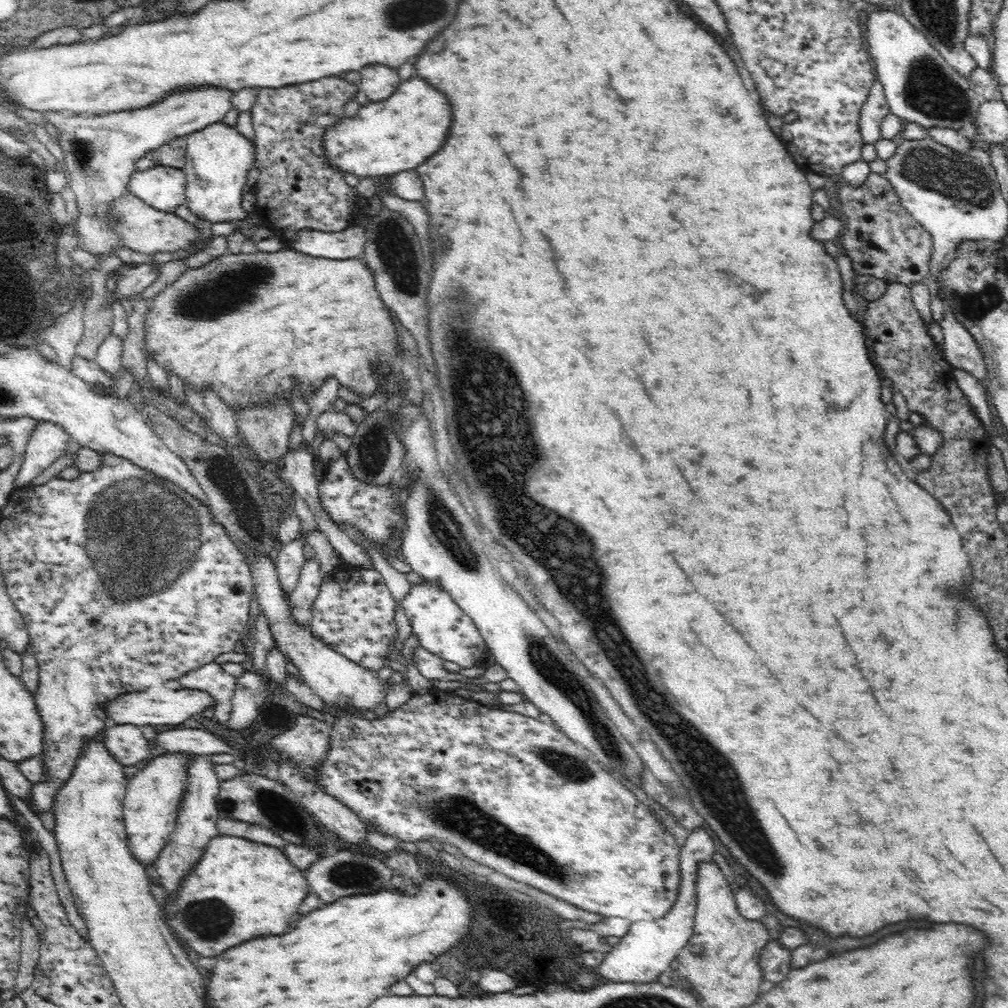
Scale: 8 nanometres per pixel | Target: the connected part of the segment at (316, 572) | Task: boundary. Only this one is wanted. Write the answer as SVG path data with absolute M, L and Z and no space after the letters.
M315 557L312 560L305 558L297 588L289 596L292 619L298 625L308 626L308 624L311 624L311 609L315 598L318 597L319 585L322 584L322 580L324 580L324 575L320 571L317 558Z

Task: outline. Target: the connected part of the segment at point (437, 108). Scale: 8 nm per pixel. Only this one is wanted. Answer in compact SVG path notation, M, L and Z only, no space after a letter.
M420 79L402 81L391 96L360 108L356 118L340 116L321 130L325 166L359 177L381 177L414 169L446 136L446 104Z

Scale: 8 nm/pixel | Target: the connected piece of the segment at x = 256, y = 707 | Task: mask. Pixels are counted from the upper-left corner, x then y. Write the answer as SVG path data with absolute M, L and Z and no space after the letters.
M247 668L237 678L229 728L240 734L254 728L264 703L268 701L268 696L265 679L254 670Z

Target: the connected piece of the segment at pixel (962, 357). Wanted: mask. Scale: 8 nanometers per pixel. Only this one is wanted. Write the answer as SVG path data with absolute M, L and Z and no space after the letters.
M946 314L941 331L944 332L942 350L946 360L954 368L965 370L981 381L986 376L986 363L969 329L957 317Z

